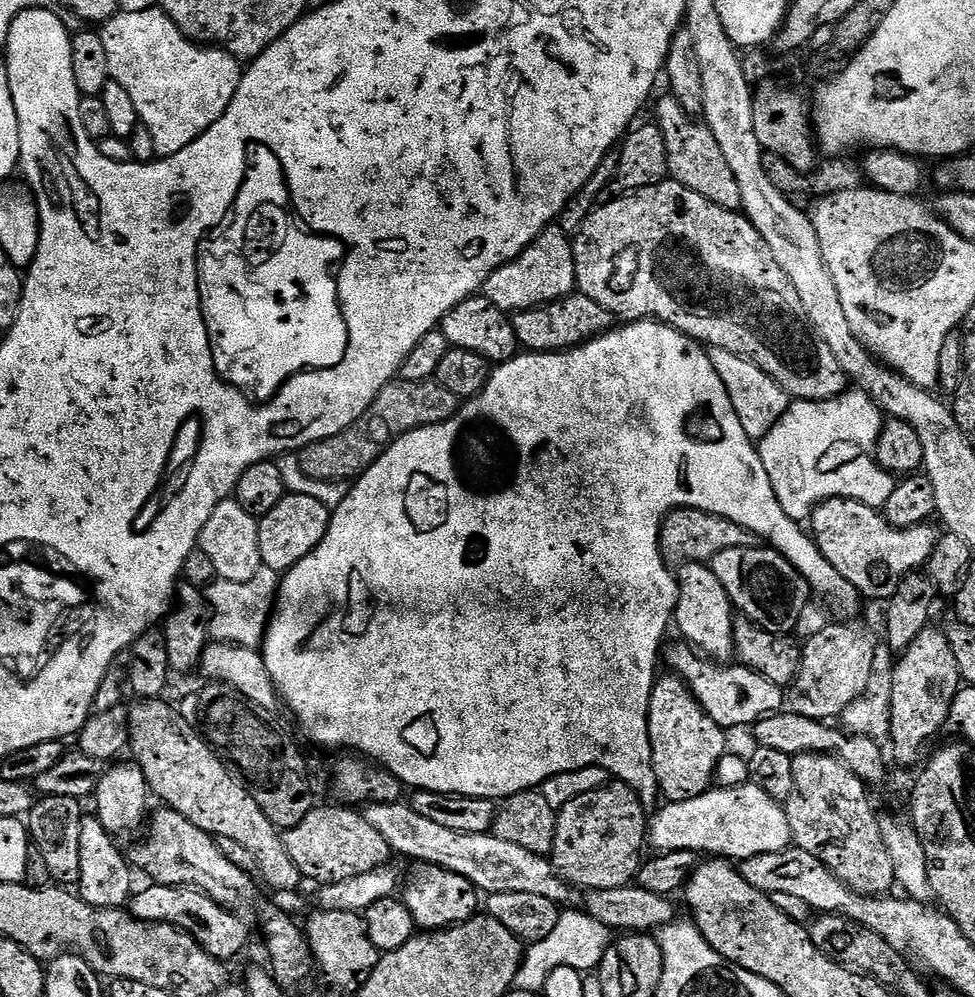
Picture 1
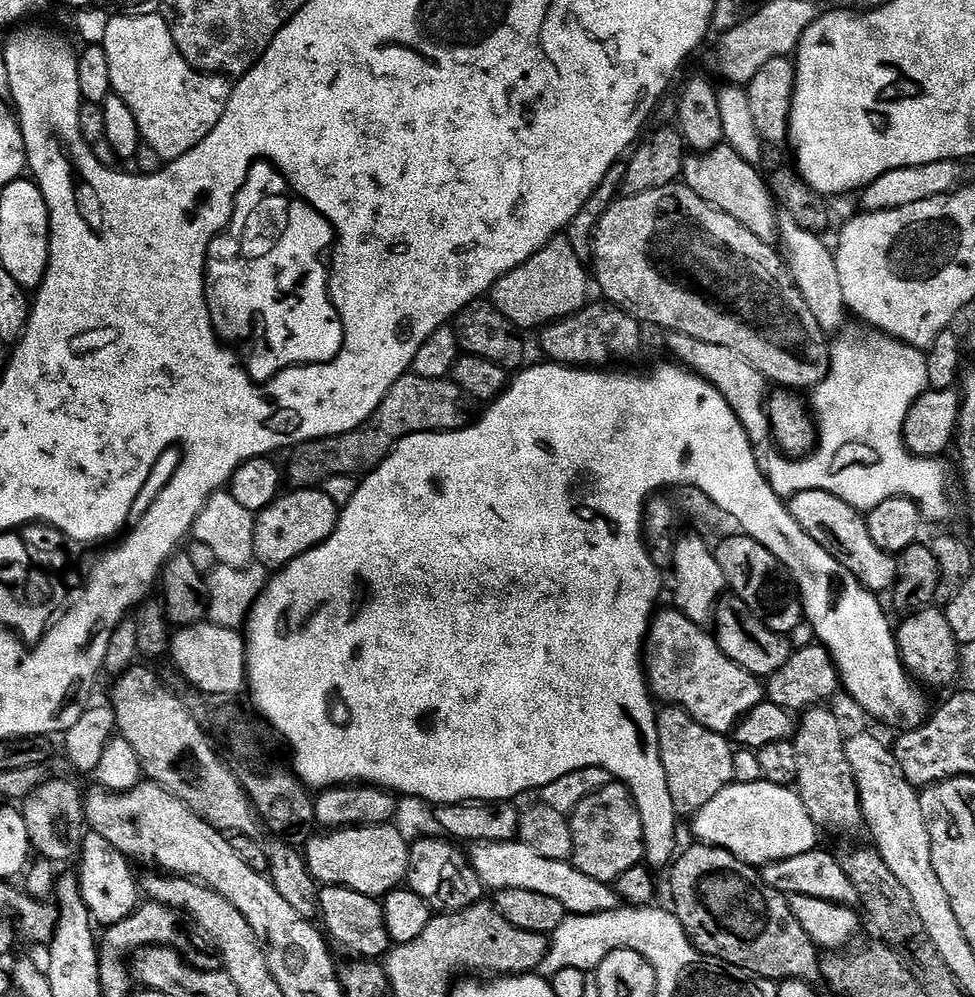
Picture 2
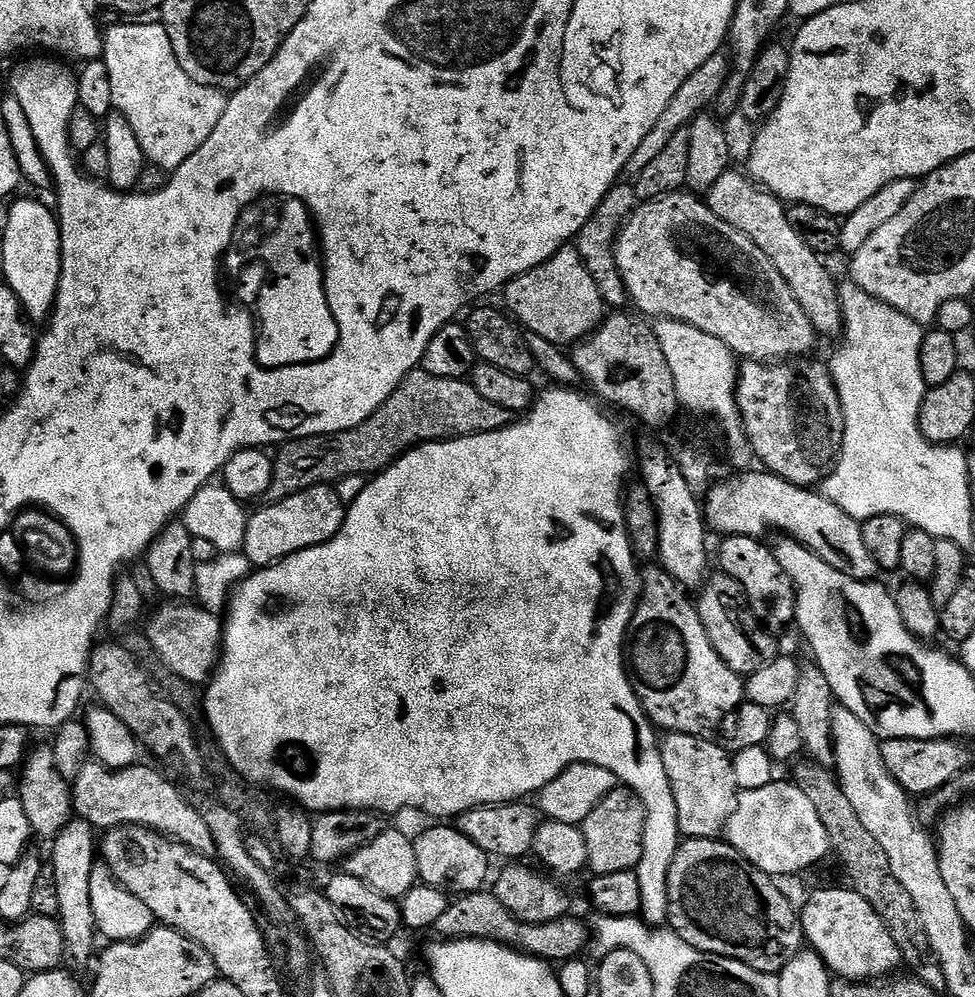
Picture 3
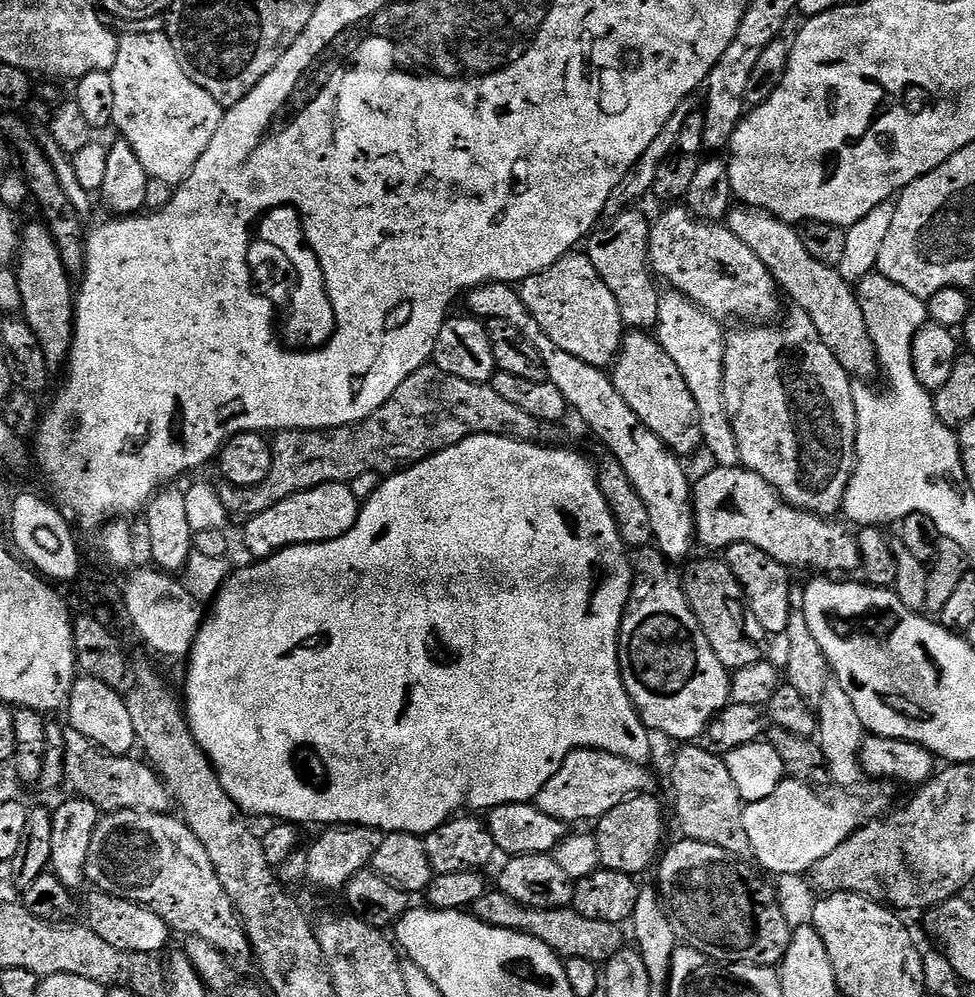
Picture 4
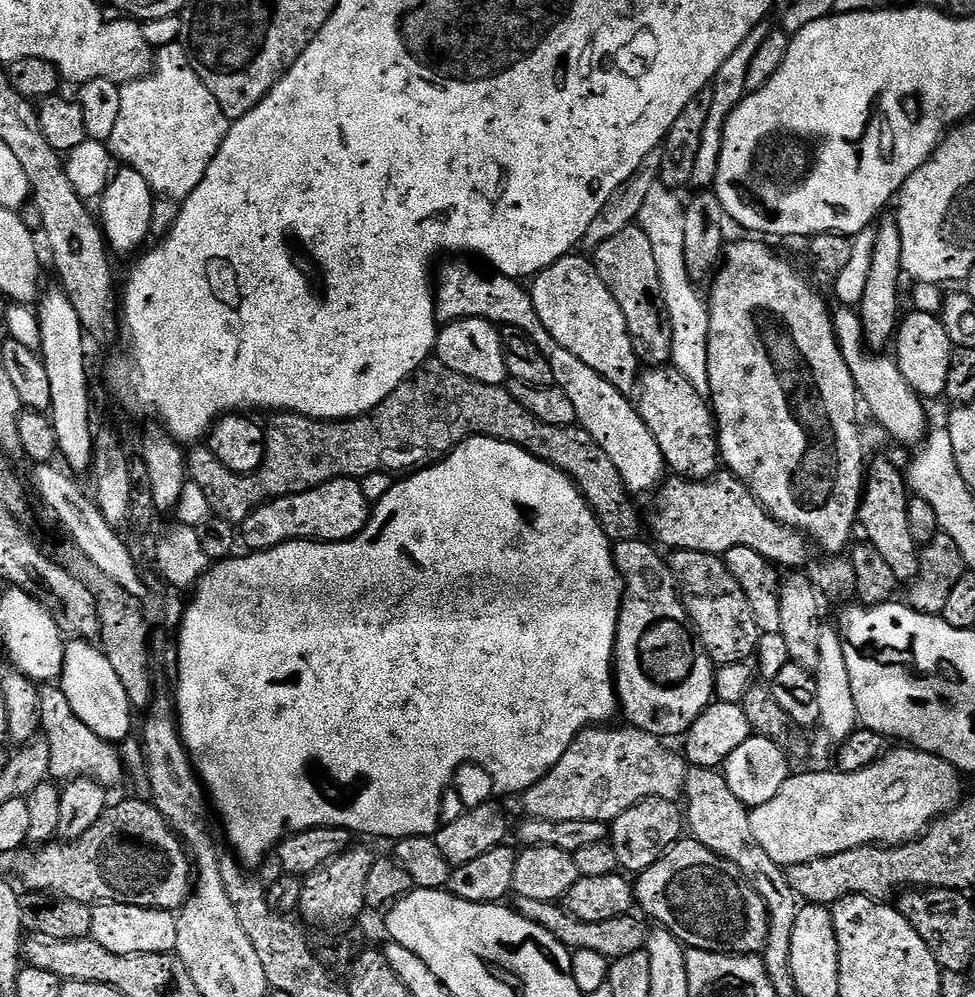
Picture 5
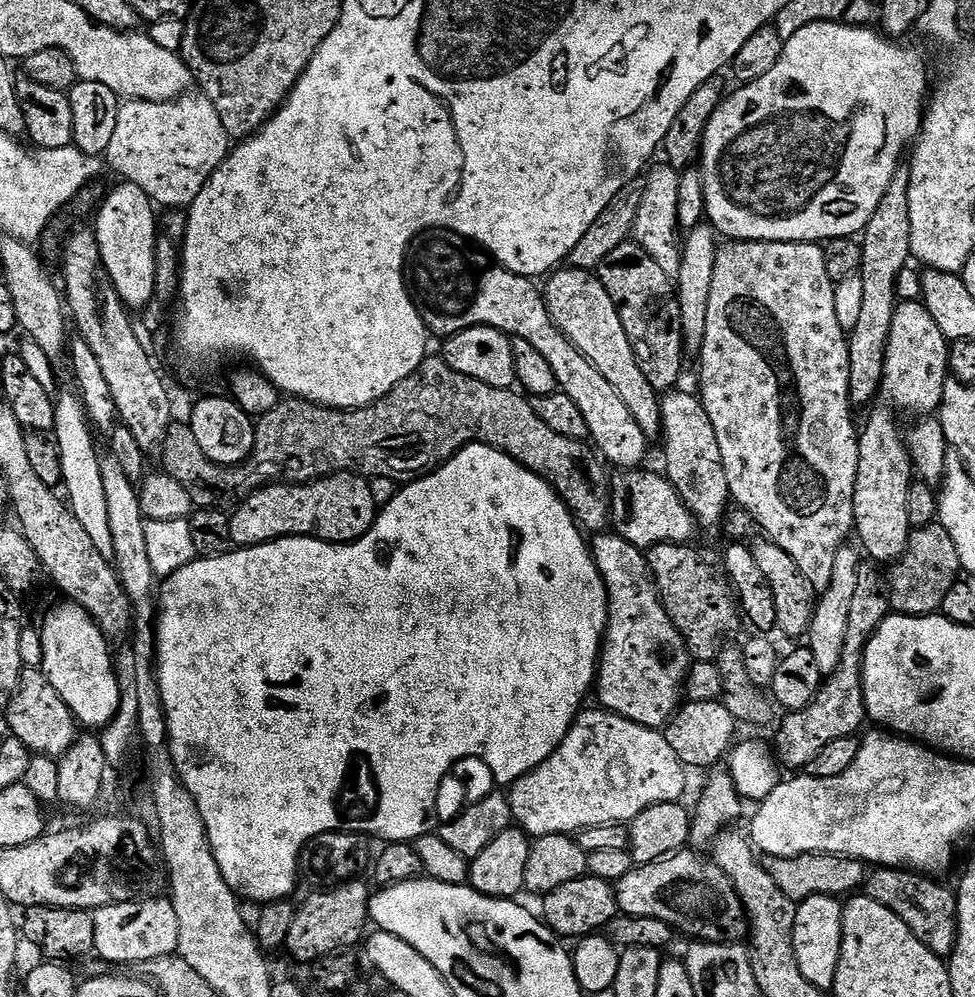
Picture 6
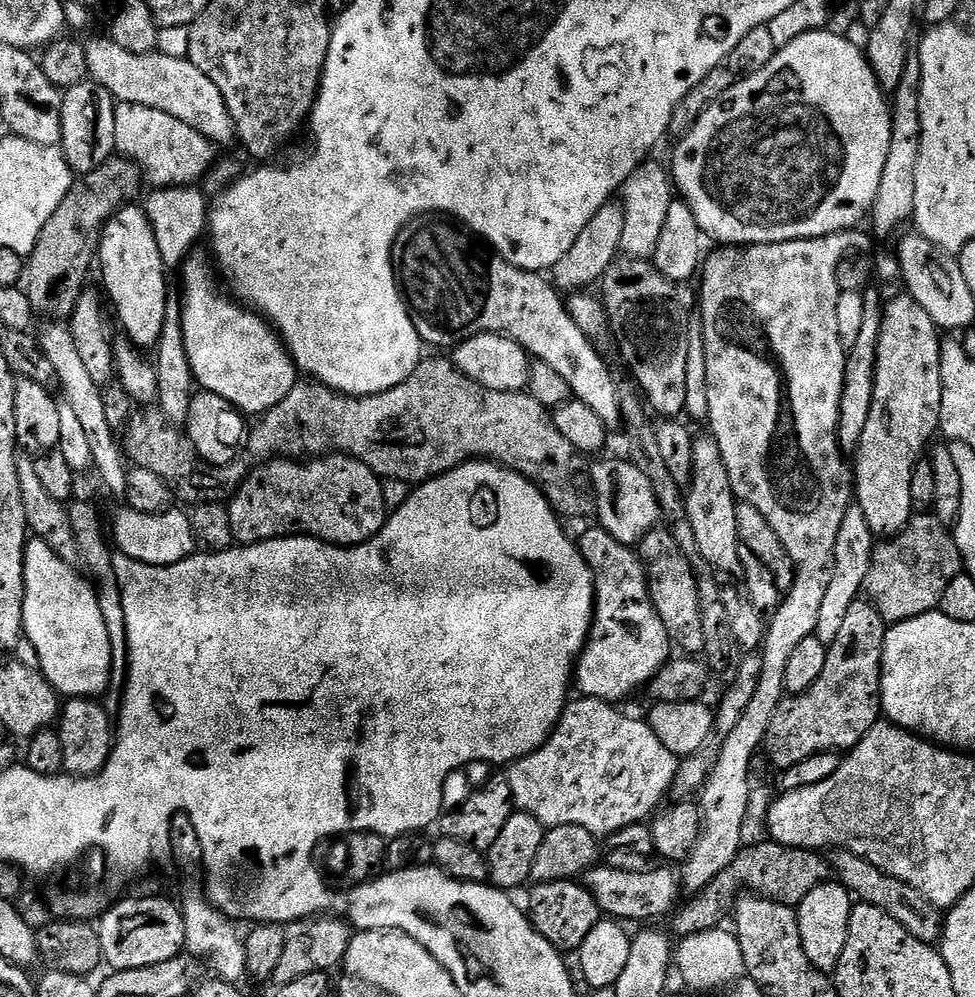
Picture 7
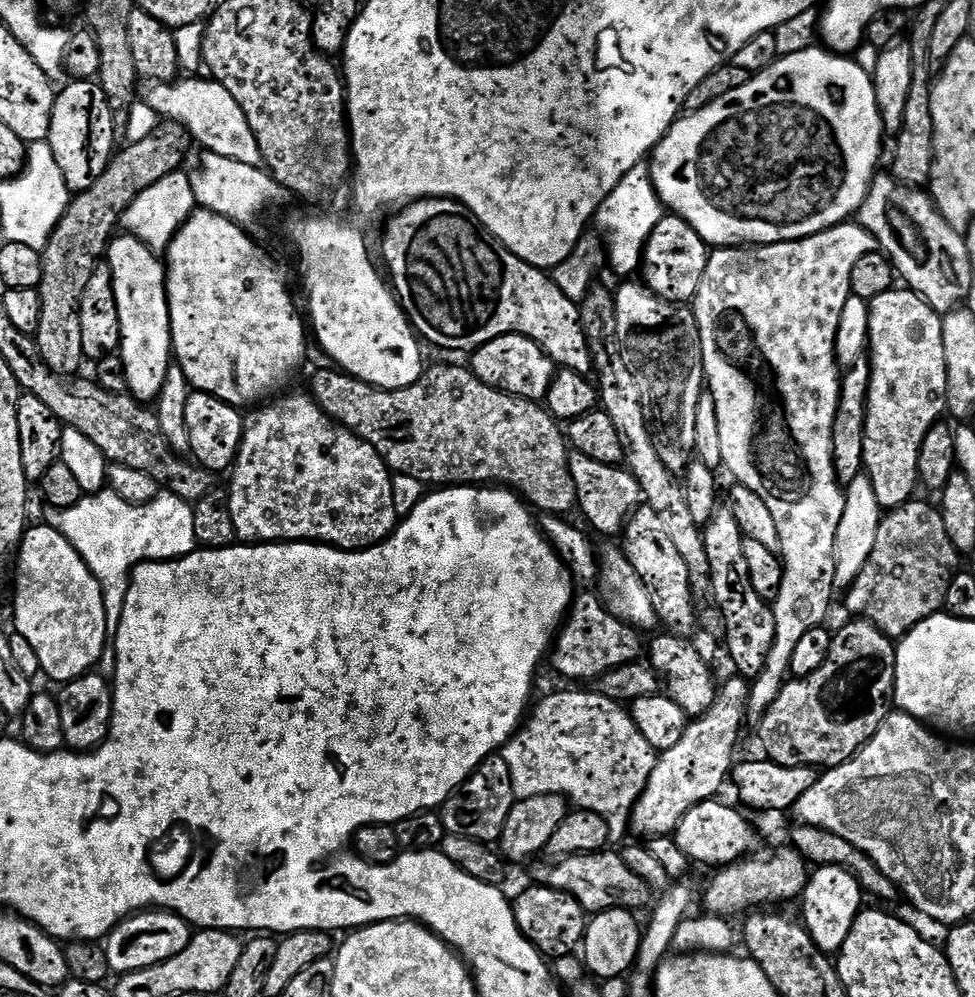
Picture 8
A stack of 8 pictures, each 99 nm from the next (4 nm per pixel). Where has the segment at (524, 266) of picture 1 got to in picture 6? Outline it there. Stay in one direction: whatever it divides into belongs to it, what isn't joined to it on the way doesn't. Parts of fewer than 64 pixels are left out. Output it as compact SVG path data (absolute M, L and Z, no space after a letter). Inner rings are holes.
M561 267L547 277L543 285L544 301L548 304L550 318L559 328L560 333L581 354L588 359L618 390L618 398L626 402L626 410L634 414L634 422L642 426L642 434L650 442L656 442L663 437L661 393L654 386L650 386L650 378L642 374L642 366L638 366L638 358L634 354L634 346L630 346L630 338L626 338L626 326L622 326L622 318L614 306L614 298L602 286L599 275L586 268Z

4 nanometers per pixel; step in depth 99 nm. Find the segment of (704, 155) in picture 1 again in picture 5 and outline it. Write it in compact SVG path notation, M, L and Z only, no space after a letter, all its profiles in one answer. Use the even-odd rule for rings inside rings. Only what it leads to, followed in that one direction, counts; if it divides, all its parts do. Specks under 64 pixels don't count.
M848 306L837 309L832 312L832 326L838 350L842 352L842 358L846 358L846 366L850 366L850 374L863 407L864 404L868 407L869 414L888 431L890 439L905 444L911 450L919 449L927 441L930 431L925 401L902 378L902 372L891 355L873 354L864 343L859 311Z

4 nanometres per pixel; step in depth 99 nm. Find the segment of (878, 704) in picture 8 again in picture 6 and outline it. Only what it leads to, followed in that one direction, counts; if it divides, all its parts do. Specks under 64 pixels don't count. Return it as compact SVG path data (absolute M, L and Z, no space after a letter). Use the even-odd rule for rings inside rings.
M861 563L858 570L858 583L854 589L854 599L850 605L850 622L846 622L846 642L842 648L842 658L838 662L836 671L831 673L820 686L819 694L806 706L797 712L788 712L785 720L781 722L780 729L776 732L774 739L774 751L779 763L785 769L792 770L807 769L808 764L823 748L830 746L830 742L838 742L838 738L856 736L859 728L866 724L866 713L864 711L864 647L869 638L878 630L878 626L890 614L888 602L888 585L885 573L875 563Z

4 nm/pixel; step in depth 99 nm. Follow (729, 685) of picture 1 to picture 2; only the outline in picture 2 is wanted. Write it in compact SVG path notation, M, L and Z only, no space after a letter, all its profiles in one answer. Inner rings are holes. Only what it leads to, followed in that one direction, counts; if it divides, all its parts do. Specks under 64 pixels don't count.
M678 610L657 611L648 626L642 645L642 667L651 695L674 708L685 708L706 730L728 734L754 706L763 704L766 688L761 677L742 670L716 644L715 635L708 636L703 627Z

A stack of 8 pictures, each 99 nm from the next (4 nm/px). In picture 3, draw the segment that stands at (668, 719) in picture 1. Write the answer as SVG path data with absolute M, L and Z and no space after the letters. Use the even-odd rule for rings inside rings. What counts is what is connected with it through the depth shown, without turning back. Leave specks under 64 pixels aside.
M681 732L667 733L660 740L660 753L662 766L666 766L666 778L670 778L670 790L674 790L674 803L678 805L681 837L717 839L728 827L728 815L738 795L732 756L715 739Z

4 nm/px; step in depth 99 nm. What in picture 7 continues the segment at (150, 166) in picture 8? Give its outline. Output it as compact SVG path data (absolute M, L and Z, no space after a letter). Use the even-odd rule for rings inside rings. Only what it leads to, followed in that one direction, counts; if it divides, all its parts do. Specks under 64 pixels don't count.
M119 154L112 155L106 162L102 162L102 166L98 166L98 170L85 172L75 181L62 204L58 206L58 210L47 219L33 252L26 257L23 283L26 285L33 309L39 315L41 312L42 315L48 316L44 318L71 317L74 306L78 306L78 298L86 290L87 284L84 283L87 282L88 275L94 272L104 227L110 222L114 213L119 212L121 208L129 207L135 201L132 199L139 194L140 187L145 187L145 184L146 177L140 171L140 167L133 160L128 160Z

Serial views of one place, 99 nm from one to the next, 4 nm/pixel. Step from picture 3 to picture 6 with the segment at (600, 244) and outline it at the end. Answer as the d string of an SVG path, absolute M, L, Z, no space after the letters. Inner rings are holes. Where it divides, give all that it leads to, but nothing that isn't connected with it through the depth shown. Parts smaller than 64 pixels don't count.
M629 242L618 246L618 250L613 250L601 262L598 275L602 286L606 286L610 298L614 298L614 306L622 318L622 326L626 326L626 338L630 338L630 346L634 346L638 366L642 366L642 374L646 374L646 378L650 378L650 386L654 386L661 394L675 389L679 385L676 383L680 380L680 371L684 368L686 351L677 289L666 274L666 270L662 270L662 266L658 266L658 262L654 262L654 258L650 258L650 254L646 254L646 250L642 250L642 246Z

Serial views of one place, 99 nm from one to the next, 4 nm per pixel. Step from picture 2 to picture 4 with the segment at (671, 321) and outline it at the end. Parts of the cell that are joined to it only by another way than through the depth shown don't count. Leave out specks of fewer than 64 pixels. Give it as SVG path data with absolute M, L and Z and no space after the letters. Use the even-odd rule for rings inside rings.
M672 206L669 212L661 214L651 225L652 233L648 239L648 263L661 281L668 280L667 287L673 292L681 292L686 298L700 307L714 319L724 322L727 316L737 316L740 322L772 322L781 315L781 293L776 286L775 278L766 270L766 266L723 223L708 223L698 220L684 206Z

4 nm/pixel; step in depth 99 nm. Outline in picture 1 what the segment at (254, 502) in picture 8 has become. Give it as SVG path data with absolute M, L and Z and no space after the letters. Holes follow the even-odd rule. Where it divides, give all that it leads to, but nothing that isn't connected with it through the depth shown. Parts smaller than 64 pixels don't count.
M285 494L282 502L270 510L270 514L258 520L258 550L260 563L271 572L283 574L294 567L306 554L310 554L326 538L332 512L318 498L306 498L306 494Z

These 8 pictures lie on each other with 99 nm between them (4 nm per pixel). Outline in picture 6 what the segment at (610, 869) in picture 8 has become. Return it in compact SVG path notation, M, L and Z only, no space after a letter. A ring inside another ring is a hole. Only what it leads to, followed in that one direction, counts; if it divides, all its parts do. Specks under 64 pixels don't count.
M681 850L658 862L634 866L626 878L614 884L620 912L625 916L658 918L658 922L666 922L696 942L741 943L750 932L744 904L726 873L711 859L700 856L692 850Z

